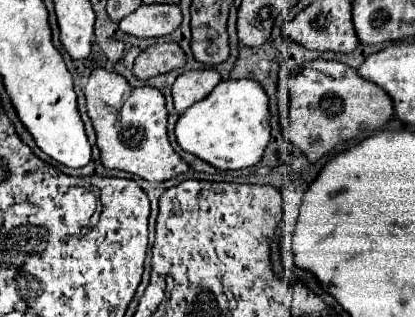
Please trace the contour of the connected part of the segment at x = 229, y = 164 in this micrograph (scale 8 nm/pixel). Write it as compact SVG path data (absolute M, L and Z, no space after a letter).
M225 79L205 99L191 105L175 125L175 137L183 151L207 161L215 169L237 171L257 165L269 143L271 123L267 95L251 79Z

